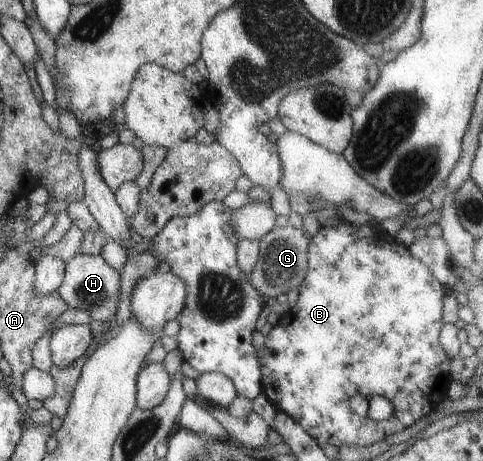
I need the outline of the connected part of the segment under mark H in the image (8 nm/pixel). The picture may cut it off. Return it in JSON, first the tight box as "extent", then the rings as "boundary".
{"extent":[58,253,121,329],"boundary":[[[78,253],[66,262],[63,282],[58,288],[61,298],[71,308],[81,308],[89,312],[92,320],[109,324],[109,329],[117,327],[116,312],[120,302],[121,275],[115,268],[99,255]]]}

